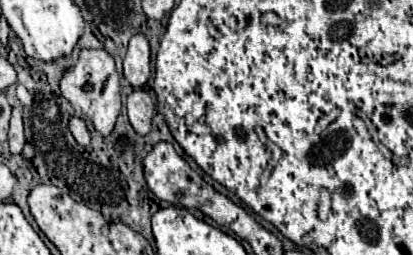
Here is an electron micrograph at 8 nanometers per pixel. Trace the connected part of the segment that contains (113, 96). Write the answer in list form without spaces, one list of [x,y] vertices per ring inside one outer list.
[[[81,49],[77,61],[63,73],[59,87],[63,97],[75,109],[81,109],[93,121],[95,129],[101,135],[109,135],[113,131],[115,119],[121,111],[121,83],[119,83],[119,73],[115,69],[115,61],[107,51]]]

